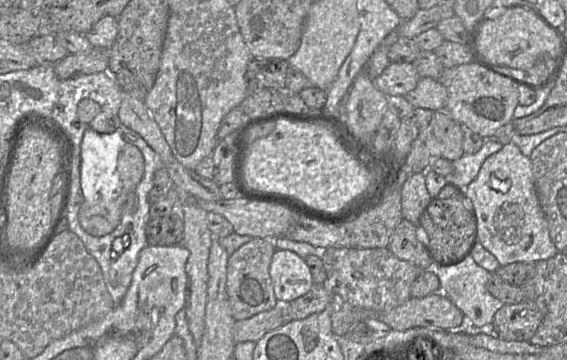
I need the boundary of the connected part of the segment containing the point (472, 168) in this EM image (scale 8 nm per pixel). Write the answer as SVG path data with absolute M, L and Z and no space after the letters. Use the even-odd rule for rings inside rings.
M484 138L485 142L475 154L464 154L453 160L453 171L445 176L448 183L459 188L459 193L465 193L466 187L476 178L483 162L492 154L502 149L503 144L493 138Z

